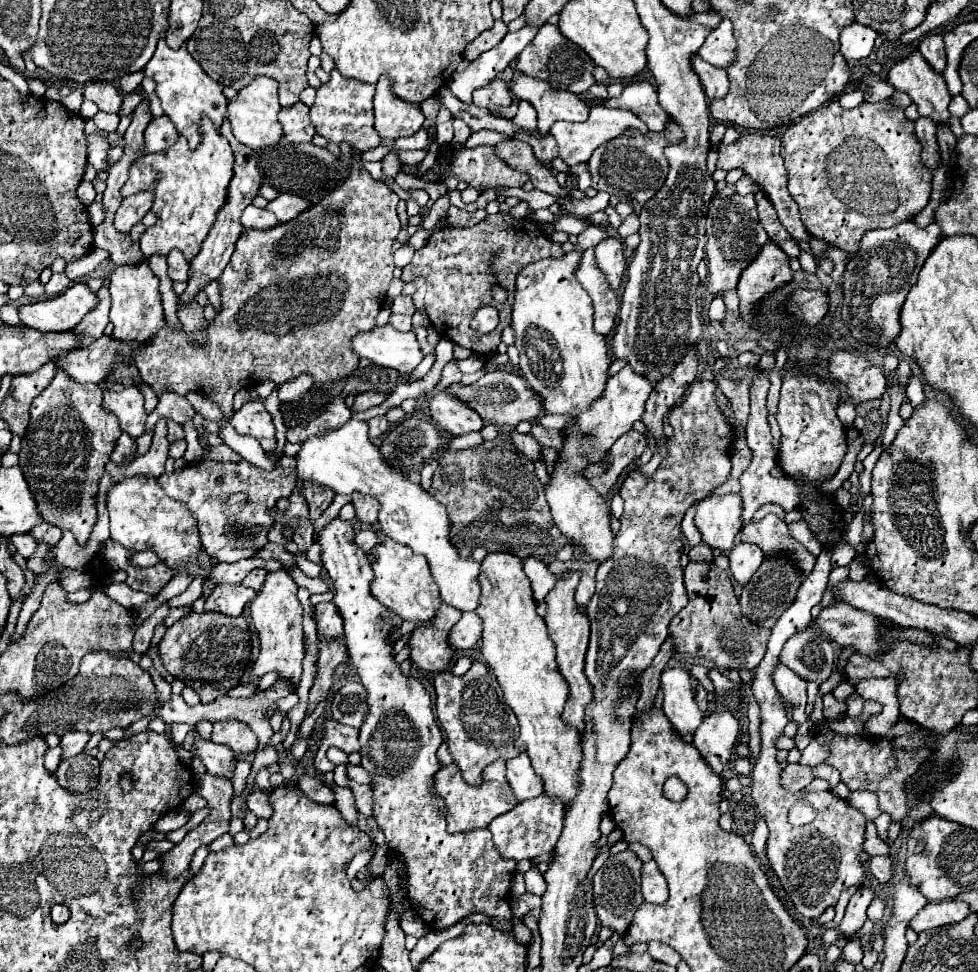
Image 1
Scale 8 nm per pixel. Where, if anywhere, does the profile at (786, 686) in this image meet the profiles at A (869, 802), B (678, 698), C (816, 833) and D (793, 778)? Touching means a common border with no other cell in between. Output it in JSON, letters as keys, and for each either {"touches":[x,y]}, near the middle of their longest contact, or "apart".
{"A":"apart","B":"apart","C":{"touches":[775,685]},"D":"apart"}

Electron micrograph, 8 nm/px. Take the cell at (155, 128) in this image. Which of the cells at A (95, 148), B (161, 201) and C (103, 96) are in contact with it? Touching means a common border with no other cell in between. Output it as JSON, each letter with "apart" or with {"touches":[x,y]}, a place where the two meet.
{"A":"apart","B":{"touches":[160,150]},"C":"apart"}

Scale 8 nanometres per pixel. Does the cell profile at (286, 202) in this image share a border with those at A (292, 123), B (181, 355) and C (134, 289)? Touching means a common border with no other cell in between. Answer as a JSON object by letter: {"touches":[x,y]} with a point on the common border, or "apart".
{"A":"apart","B":{"touches":[295,215]},"C":"apart"}

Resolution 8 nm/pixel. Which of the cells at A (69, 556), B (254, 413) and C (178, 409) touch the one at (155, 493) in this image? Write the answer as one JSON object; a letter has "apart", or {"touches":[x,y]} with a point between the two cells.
{"A":{"touches":[108,510]},"B":"apart","C":"apart"}

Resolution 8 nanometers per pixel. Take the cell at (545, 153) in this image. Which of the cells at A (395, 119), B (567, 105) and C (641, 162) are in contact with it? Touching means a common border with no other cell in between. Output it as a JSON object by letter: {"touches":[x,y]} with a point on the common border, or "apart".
{"A":"apart","B":{"touches":[542,133]},"C":"apart"}

